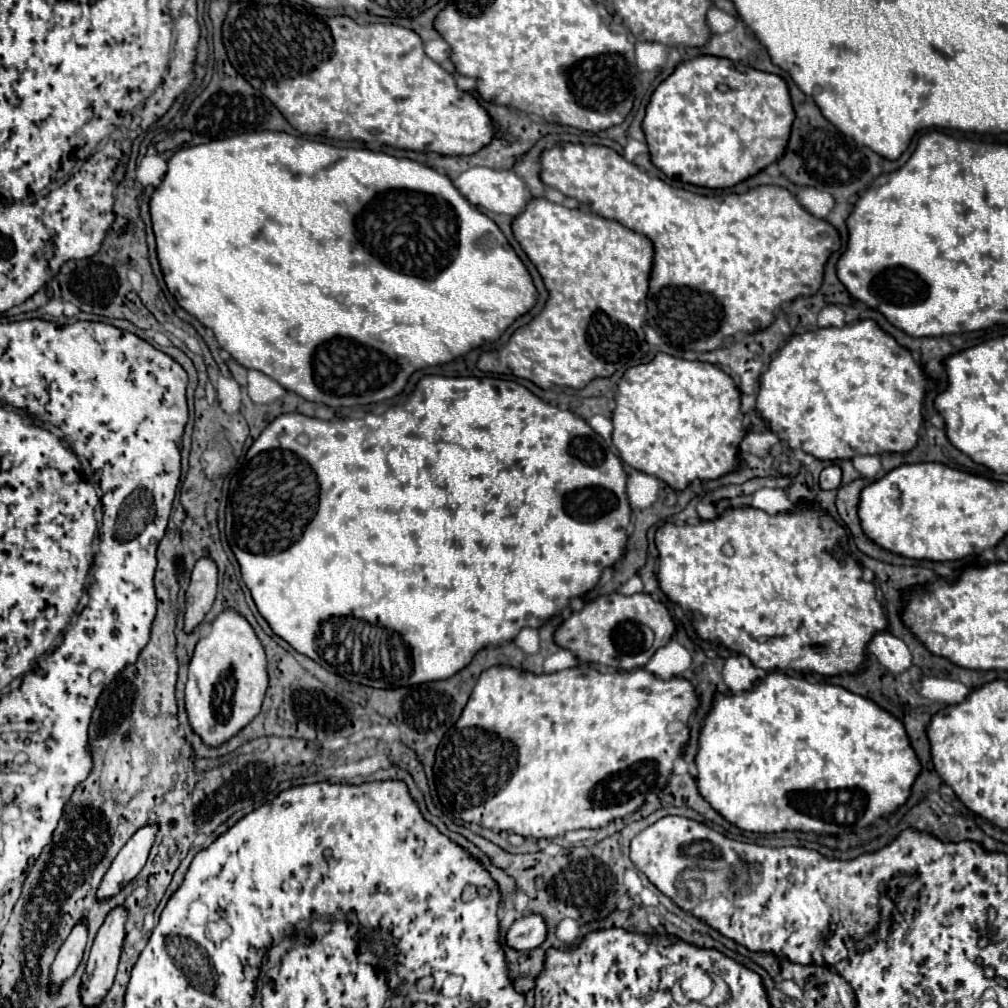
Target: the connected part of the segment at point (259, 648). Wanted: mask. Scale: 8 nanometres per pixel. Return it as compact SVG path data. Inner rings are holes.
M233 609L223 611L213 621L211 633L197 643L189 663L189 677L185 685L185 711L193 731L201 737L201 741L207 747L223 745L255 719L255 715L261 711L265 689L267 689L267 659L261 641L257 639L253 627L237 611Z

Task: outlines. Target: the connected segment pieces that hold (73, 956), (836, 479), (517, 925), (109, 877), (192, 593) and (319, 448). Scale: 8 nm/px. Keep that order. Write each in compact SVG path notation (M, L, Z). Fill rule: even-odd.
M77 925L71 931L71 935L67 937L67 941L63 943L63 947L59 949L55 961L51 963L49 993L59 993L59 987L63 985L63 981L75 973L75 969L83 957L85 941L87 941L87 929L85 929L85 925Z
M829 465L821 475L821 489L837 489L841 485L841 469L837 465Z
M527 915L527 917L517 919L509 927L505 941L511 949L527 951L527 949L541 945L545 941L545 937L547 937L547 925L545 925L543 917L541 915Z
M141 827L127 843L125 847L119 851L119 855L113 859L111 867L107 869L107 873L101 879L101 885L95 893L97 901L105 901L115 897L145 865L149 849L153 845L157 827Z
M211 559L195 563L189 589L185 593L185 625L183 631L191 633L211 609L217 595L217 565Z
M425 375L425 377L421 377L417 381L415 393L411 393L409 399L403 405L395 405L395 407L387 409L383 415L367 413L361 419L341 419L341 421L321 421L321 419L307 417L307 415L301 415L301 413L283 413L283 415L275 417L261 431L261 435L253 441L253 445L247 449L245 461L241 463L241 467L235 471L235 475L231 479L227 513L225 513L225 535L227 535L227 543L229 543L231 551L237 557L239 567L243 567L241 569L241 577L243 577L247 589L251 591L251 597L253 597L253 601L257 605L257 611L269 623L269 627L273 629L275 635L285 639L297 653L307 655L309 659L313 659L319 665L323 665L327 671L331 669L333 673L341 675L347 681L369 685L369 687L377 687L377 689L405 687L405 685L417 685L417 683L427 683L427 681L449 679L451 675L461 671L465 665L469 665L479 649L483 649L487 645L501 645L503 641L513 641L523 627L535 627L537 629L547 617L553 617L563 607L567 607L569 605L567 599L579 597L585 591L593 589L597 585L603 569L615 565L623 557L623 551L625 551L625 545L627 545L627 525L629 525L629 519L631 519L631 507L629 507L629 501L627 501L627 495L625 495L625 485L627 485L627 475L623 471L621 459L611 449L607 449L607 443L603 441L603 437L593 433L591 427L585 423L585 419L575 417L571 411L563 411L563 409L559 409L555 405L545 403L543 399L533 395L529 389L525 389L523 385L519 385L515 381L505 381L505 379L495 379L495 377L441 377L441 375ZM301 433L309 437L307 445L297 443L297 435L301 435ZM297 475L315 475L315 483L317 483L317 487L321 487L321 489L317 489L319 491L319 495L317 495L317 509L315 509L315 515L309 519L309 523L307 523L305 509L303 511L297 511L297 509L293 511L289 507L289 501L287 501L287 487L297 487ZM331 617L335 617L335 635L333 635L333 639L323 641L321 647L319 647L317 643L313 643L313 631L317 631L317 623L325 621L321 625L321 639L323 639L323 633L327 635L327 621Z

